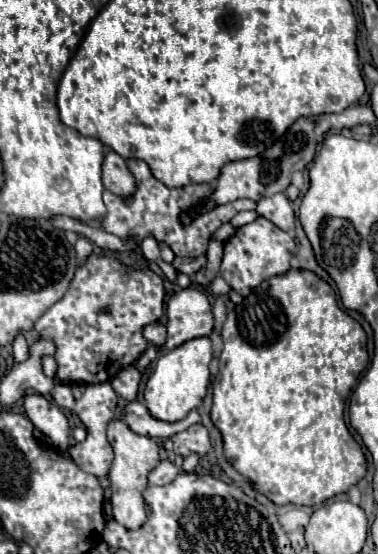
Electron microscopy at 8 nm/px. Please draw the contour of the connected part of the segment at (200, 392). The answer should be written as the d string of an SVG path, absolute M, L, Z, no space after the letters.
M208 336L192 338L182 346L170 350L168 354L162 354L156 362L152 376L144 386L144 402L148 412L152 412L152 416L156 416L158 420L176 422L182 420L190 410L198 408L208 392L212 358L214 358L214 348Z

